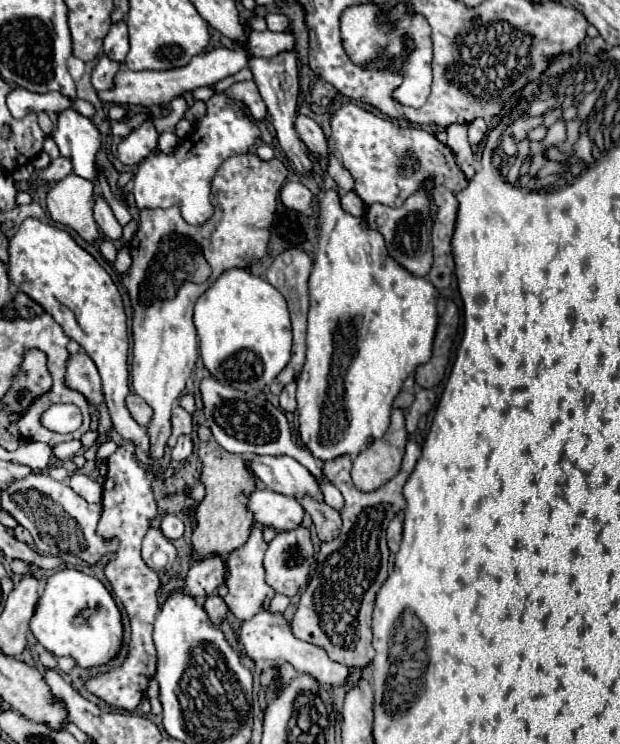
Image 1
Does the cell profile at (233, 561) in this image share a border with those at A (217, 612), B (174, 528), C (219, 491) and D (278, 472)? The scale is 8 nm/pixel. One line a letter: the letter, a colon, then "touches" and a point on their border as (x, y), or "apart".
A: touches (227, 606)
B: apart
C: touches (245, 542)
D: apart

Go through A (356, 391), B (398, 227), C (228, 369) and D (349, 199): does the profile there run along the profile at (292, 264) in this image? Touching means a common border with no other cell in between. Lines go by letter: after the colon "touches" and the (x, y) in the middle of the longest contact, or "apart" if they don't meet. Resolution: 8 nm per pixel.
A: touches (306, 318)
B: apart
C: touches (290, 326)
D: apart

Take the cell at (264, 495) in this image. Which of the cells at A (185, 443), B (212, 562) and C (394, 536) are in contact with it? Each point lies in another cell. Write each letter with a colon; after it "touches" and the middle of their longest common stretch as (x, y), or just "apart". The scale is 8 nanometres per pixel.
A: apart
B: apart
C: apart

